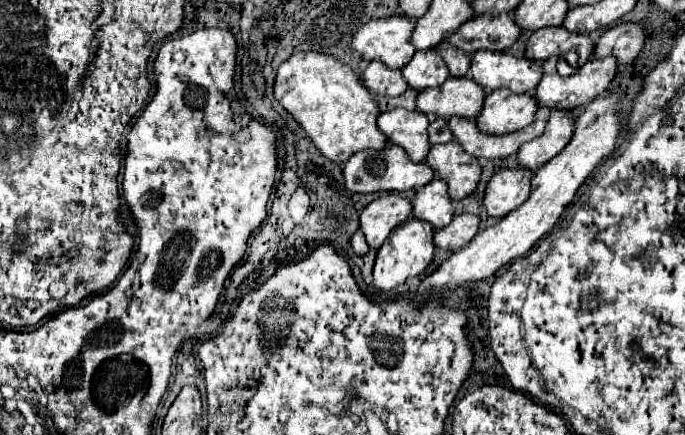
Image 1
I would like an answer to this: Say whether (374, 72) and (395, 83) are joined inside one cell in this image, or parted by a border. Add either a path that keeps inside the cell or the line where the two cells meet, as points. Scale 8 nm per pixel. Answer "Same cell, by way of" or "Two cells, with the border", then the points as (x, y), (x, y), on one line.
Same cell, by way of (388, 73)

